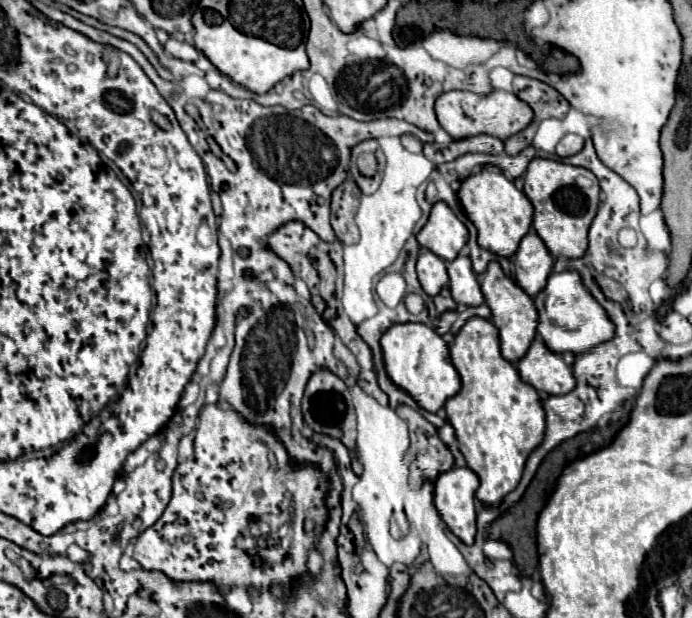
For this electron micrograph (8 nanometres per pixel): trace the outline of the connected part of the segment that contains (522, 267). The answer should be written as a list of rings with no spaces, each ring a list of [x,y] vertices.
[[[534,231],[524,235],[518,251],[514,253],[514,275],[518,287],[522,287],[530,297],[536,297],[546,287],[552,265],[552,255],[542,239]]]

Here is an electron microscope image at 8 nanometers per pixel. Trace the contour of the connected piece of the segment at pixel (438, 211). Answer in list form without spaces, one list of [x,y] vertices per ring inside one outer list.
[[[440,201],[432,207],[428,223],[420,229],[416,239],[420,247],[432,251],[444,261],[452,261],[466,245],[468,229],[464,227],[464,223],[458,221],[452,209]]]

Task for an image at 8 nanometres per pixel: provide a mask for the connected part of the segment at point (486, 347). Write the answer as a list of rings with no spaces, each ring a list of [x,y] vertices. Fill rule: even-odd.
[[[470,317],[450,347],[450,359],[462,379],[462,389],[446,401],[448,423],[456,431],[468,467],[480,477],[476,497],[494,505],[516,489],[530,451],[542,441],[546,417],[536,389],[524,383],[516,367],[500,355],[498,329],[492,321]]]

